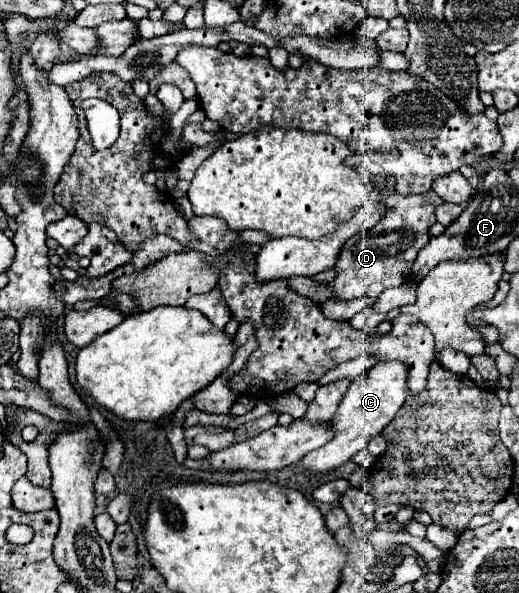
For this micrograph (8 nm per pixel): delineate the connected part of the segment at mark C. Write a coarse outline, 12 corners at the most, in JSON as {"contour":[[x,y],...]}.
{"contour":[[401,361],[353,379],[335,437],[301,459],[327,473],[391,423],[407,399]]}

